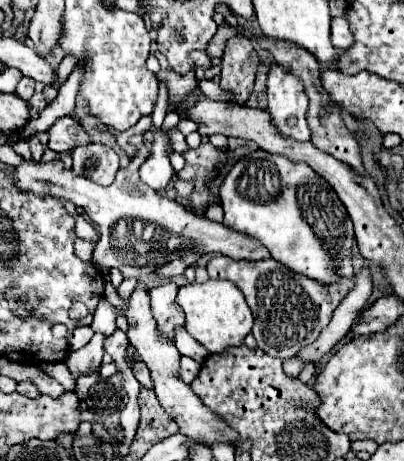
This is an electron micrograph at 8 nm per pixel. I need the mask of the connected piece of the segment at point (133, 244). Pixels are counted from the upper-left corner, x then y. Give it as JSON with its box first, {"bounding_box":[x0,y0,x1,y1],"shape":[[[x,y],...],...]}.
{"bounding_box":[16,134,268,278],"shape":[[[144,134],[134,135],[129,144],[137,147],[138,155],[126,168],[120,168],[112,186],[98,186],[84,176],[74,176],[72,170],[64,170],[60,160],[34,164],[24,162],[16,166],[16,184],[24,190],[32,190],[36,194],[50,194],[56,198],[72,200],[76,206],[82,206],[92,222],[100,228],[100,240],[94,248],[92,260],[102,266],[102,270],[118,268],[124,278],[142,278],[144,274],[154,272],[162,264],[168,264],[174,258],[180,258],[186,252],[200,254],[224,254],[234,260],[244,258],[268,258],[268,250],[260,248],[256,240],[248,240],[248,236],[224,228],[224,224],[212,222],[204,216],[192,214],[186,206],[178,204],[168,196],[160,196],[152,192],[140,178],[138,168],[149,156],[144,145]]]}

